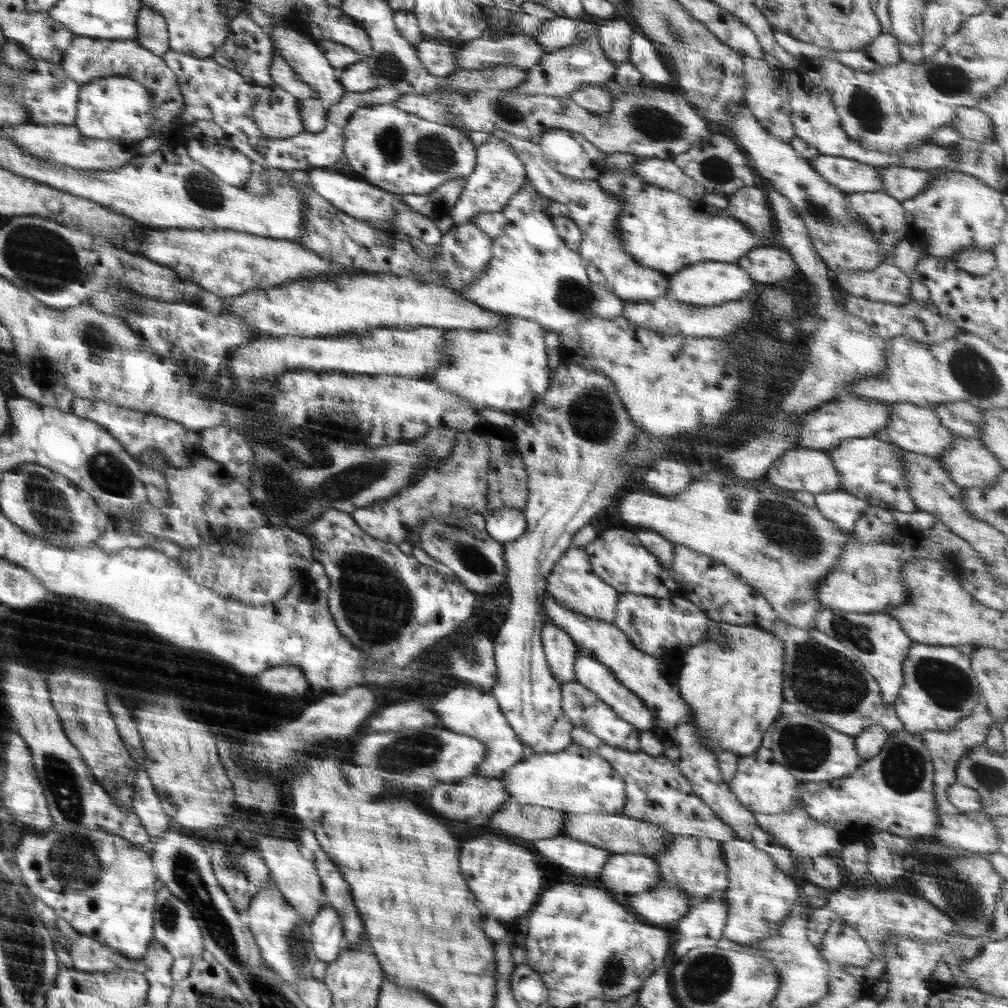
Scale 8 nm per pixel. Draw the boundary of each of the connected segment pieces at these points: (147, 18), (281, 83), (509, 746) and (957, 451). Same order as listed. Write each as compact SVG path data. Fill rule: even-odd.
M148 7L141 8L137 19L138 36L136 42L150 52L161 57L169 49L169 35L166 28L166 19L162 13Z
M273 47L273 52L274 61L270 63L270 76L272 76L275 86L282 88L296 98L318 100L318 94L298 76L298 73L294 72L294 69L288 65L276 47Z
M468 684L456 686L444 698L430 702L430 708L439 714L444 727L457 734L468 734L487 745L488 753L482 764L478 764L474 776L502 777L508 768L523 760L524 744L506 721L500 705L493 694Z
M957 437L948 452L937 457L959 487L990 488L1006 467L976 438Z

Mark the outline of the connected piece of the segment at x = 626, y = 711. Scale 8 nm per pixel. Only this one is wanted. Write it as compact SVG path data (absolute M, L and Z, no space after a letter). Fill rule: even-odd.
M576 646L576 662L574 662L574 675L576 681L596 693L603 703L614 709L615 714L622 720L630 722L639 731L650 731L654 727L654 716L650 709L642 702L638 695L634 694L626 685L622 684L614 671L610 670L602 661L596 660L588 652L584 652L580 646Z

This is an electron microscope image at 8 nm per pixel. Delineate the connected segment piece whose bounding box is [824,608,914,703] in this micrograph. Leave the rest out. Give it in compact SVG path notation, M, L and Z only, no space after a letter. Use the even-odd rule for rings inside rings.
M824 608L824 634L834 637L855 651L855 655L880 687L884 703L893 703L904 684L902 662L908 656L913 640L902 631L900 623L888 613L846 612L840 609Z

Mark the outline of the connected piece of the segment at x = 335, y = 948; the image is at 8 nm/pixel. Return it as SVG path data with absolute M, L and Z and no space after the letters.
M324 902L322 909L316 913L311 922L312 950L317 959L334 961L338 953L342 952L342 938L344 938L344 927L342 919L336 909L330 903Z

